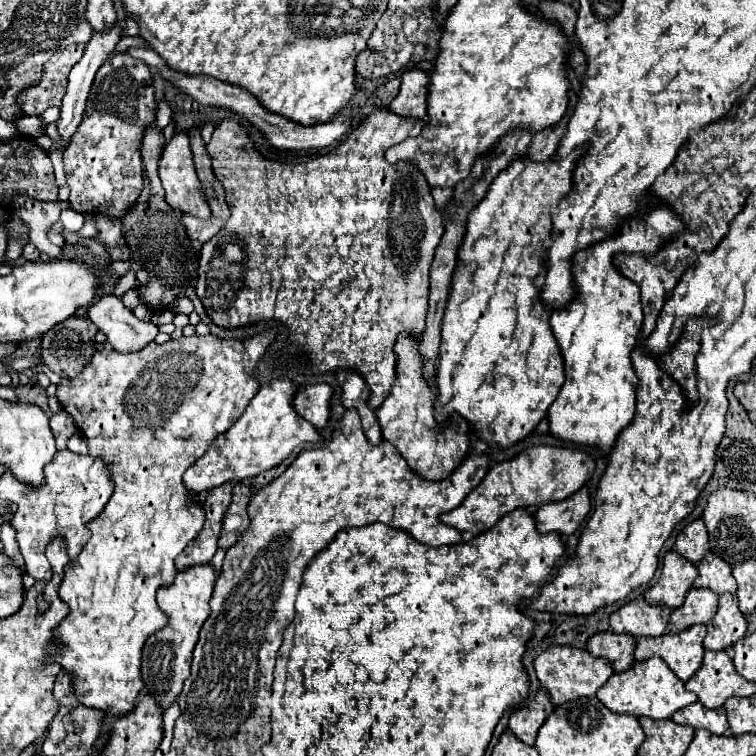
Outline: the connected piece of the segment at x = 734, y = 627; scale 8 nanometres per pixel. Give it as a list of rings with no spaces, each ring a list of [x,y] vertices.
[[[721,594],[715,616],[707,622],[705,650],[727,650],[747,632],[747,620],[737,608],[735,594]]]

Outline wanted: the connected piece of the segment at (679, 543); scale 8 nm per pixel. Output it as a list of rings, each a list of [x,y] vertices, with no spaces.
[[[701,518],[689,522],[689,524],[677,534],[675,550],[677,550],[681,556],[685,556],[689,562],[693,562],[693,564],[697,564],[697,562],[709,552],[707,528],[705,528],[705,522],[703,522]]]

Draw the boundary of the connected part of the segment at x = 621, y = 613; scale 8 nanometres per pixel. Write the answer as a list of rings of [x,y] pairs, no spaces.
[[[643,598],[631,600],[611,614],[611,630],[615,634],[631,636],[659,636],[665,634],[671,610],[667,606],[651,606]]]

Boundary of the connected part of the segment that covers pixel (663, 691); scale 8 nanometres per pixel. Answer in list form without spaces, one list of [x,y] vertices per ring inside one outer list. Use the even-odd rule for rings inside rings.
[[[651,656],[649,660],[635,662],[625,672],[613,674],[599,690],[597,698],[617,714],[631,714],[631,716],[649,716],[649,718],[671,718],[673,712],[677,712],[683,706],[689,706],[691,702],[697,702],[697,696],[689,690],[685,690],[683,682],[671,672],[671,668],[659,658]]]

